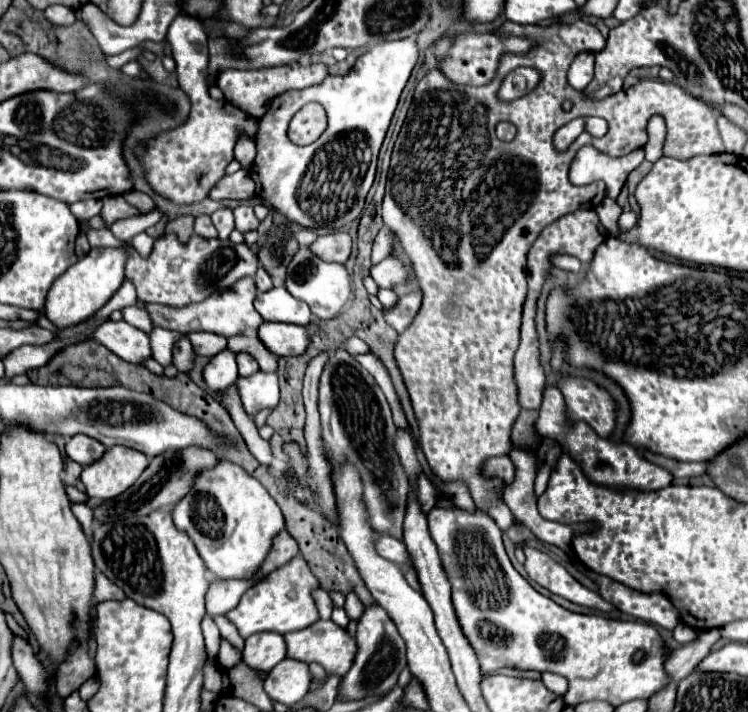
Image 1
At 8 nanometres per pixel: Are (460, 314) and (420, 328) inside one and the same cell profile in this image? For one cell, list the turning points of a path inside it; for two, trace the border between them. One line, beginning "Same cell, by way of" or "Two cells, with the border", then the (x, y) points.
Same cell, by way of (424, 323)

